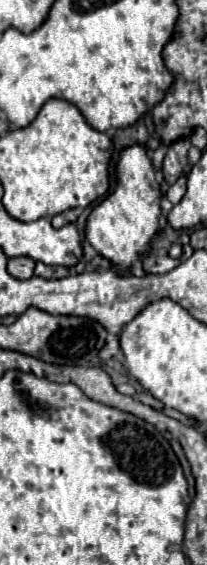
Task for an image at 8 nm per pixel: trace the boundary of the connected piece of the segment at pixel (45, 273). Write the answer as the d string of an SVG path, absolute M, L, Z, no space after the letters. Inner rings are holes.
M38 261L36 269L34 269L34 275L44 277L44 279L60 279L60 277L68 275L68 269L66 267L50 267L50 265L44 265L44 263Z

